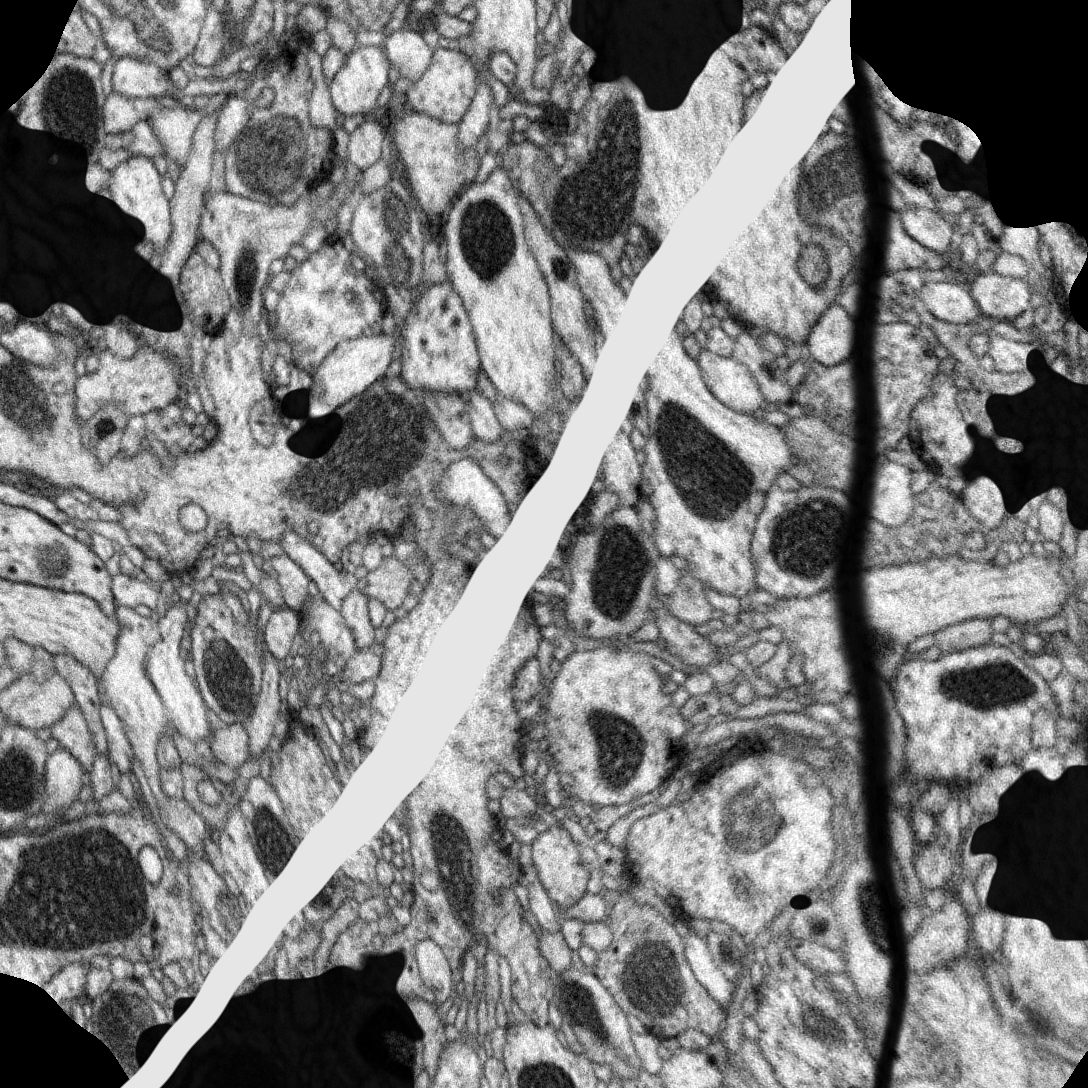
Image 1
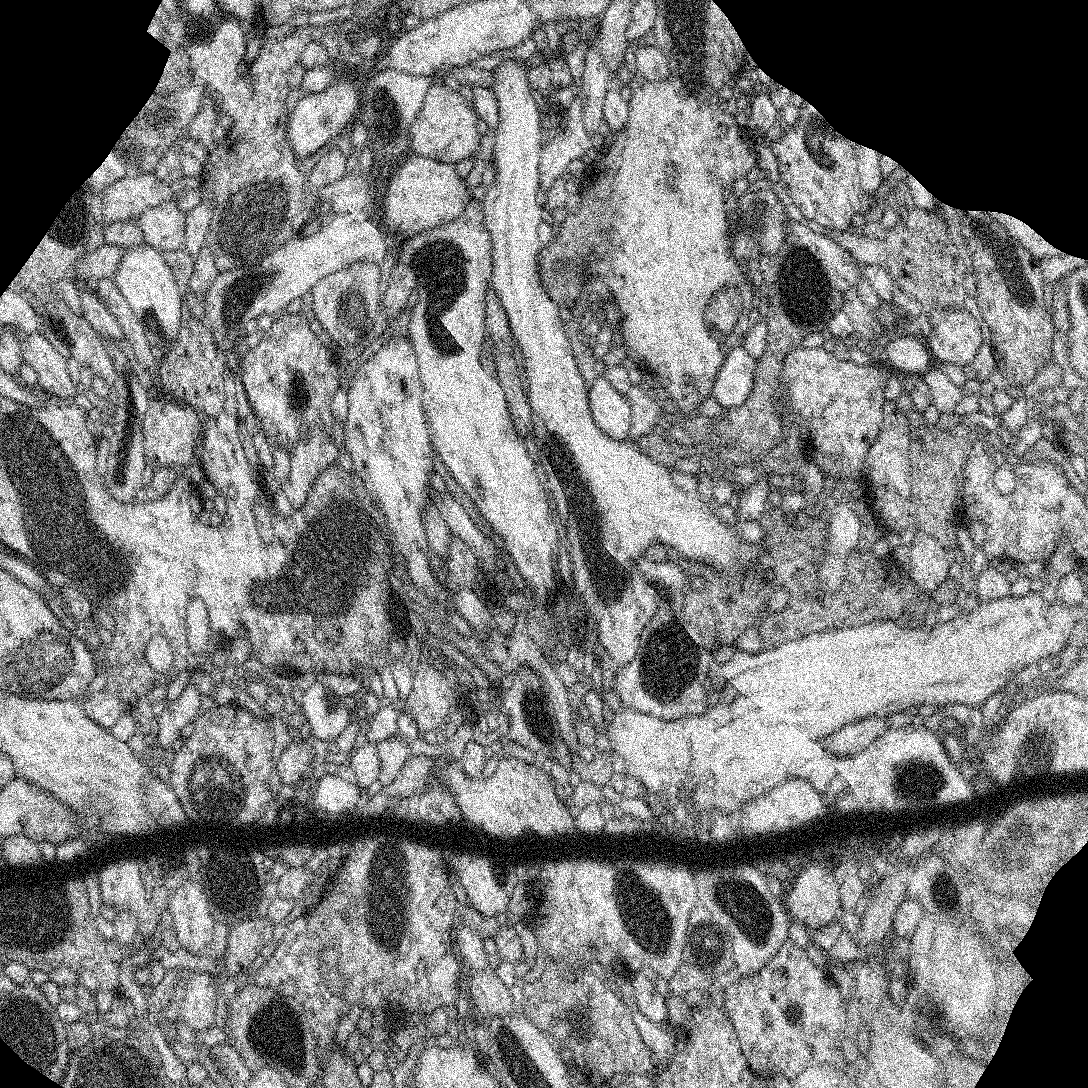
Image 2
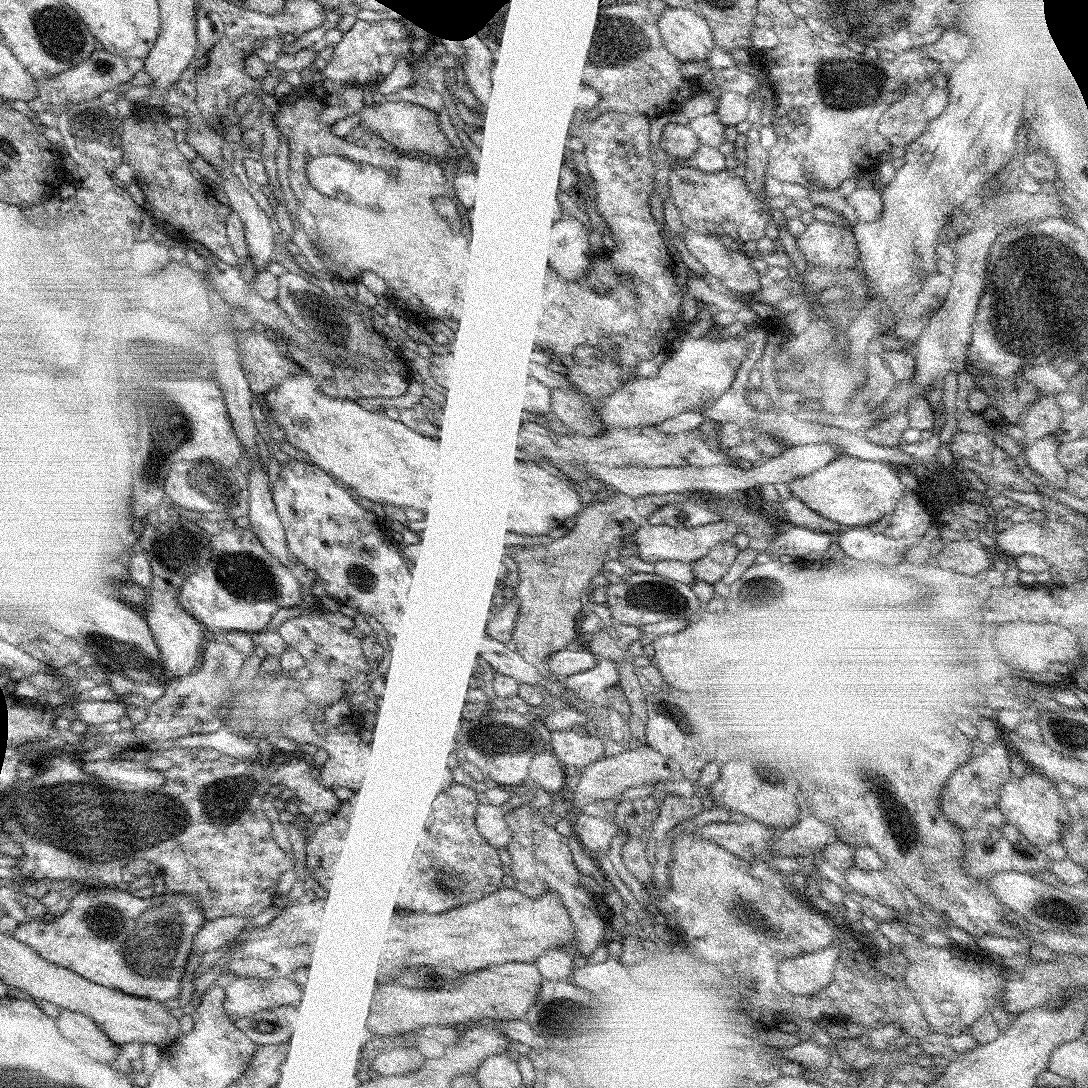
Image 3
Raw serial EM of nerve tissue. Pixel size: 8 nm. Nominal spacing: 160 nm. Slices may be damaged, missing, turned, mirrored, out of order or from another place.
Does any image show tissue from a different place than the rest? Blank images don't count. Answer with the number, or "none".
none

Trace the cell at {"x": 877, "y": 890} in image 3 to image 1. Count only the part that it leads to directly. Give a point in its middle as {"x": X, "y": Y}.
{"x": 545, "y": 908}

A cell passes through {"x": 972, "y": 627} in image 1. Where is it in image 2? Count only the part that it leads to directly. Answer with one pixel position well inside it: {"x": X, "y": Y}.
{"x": 847, "y": 738}

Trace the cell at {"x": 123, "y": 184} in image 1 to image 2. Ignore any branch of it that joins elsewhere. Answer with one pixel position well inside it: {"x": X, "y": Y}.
{"x": 151, "y": 289}

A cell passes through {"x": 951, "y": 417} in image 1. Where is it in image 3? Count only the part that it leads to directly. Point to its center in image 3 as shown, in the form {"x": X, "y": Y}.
{"x": 717, "y": 201}

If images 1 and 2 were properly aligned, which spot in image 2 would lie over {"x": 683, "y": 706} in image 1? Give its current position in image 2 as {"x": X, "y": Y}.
{"x": 574, "y": 824}

